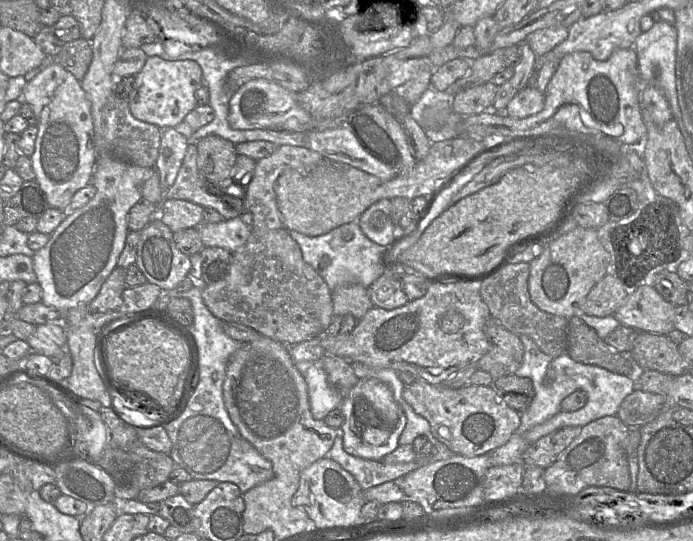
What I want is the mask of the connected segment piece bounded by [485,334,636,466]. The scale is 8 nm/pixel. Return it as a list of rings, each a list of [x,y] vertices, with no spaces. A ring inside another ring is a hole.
[[[518,335],[524,346],[524,355],[521,366],[515,374],[519,377],[529,378],[532,381],[534,396],[529,407],[520,413],[520,425],[510,439],[501,447],[488,454],[491,457],[492,466],[511,465],[522,462],[522,454],[528,447],[523,434],[534,426],[541,424],[556,415],[561,427],[583,427],[591,421],[605,416],[617,414],[622,401],[636,389],[636,375],[625,376],[616,374],[606,369],[582,364],[573,360],[567,353],[551,357],[543,353],[535,342],[526,335]],[[576,390],[582,390],[587,394],[587,403],[584,407],[573,412],[561,411],[561,402]]]

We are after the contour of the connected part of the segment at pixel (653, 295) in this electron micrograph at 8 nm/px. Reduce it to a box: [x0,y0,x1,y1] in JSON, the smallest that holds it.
[613,286,675,335]

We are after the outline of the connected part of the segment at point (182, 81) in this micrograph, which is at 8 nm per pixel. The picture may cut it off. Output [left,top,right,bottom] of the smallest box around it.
[127,56,202,128]

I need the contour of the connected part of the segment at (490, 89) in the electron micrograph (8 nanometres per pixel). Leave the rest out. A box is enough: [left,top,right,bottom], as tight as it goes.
[453,81,498,115]

